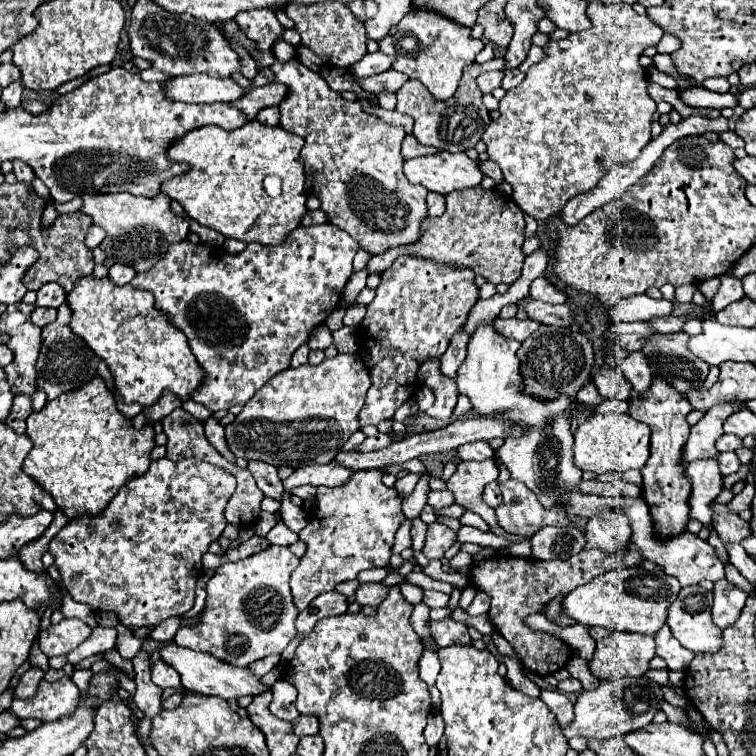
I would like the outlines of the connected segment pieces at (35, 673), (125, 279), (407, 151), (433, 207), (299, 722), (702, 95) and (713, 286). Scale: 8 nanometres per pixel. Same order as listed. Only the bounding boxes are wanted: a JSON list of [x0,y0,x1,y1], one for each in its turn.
[[13,667,45,699],[107,263,135,285],[401,135,439,159],[427,193,445,217],[293,715,319,737],[677,85,735,109],[699,277,719,305]]

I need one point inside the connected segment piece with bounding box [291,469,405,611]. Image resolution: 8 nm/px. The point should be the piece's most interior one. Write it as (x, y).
(353, 526)

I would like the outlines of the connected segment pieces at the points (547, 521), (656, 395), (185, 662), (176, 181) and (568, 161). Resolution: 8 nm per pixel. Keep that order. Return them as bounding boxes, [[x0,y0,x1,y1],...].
[[497,481,571,537],[629,379,689,535],[163,641,267,699],[161,121,307,245],[483,1,663,219]]

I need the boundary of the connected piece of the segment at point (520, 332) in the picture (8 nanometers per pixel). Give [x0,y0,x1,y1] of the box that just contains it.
[493,319,539,341]

